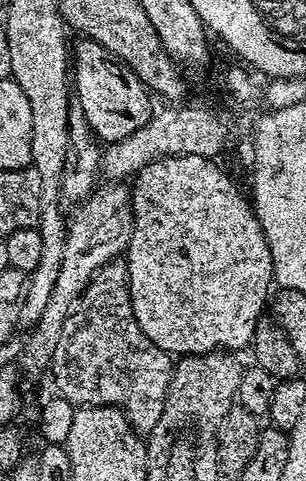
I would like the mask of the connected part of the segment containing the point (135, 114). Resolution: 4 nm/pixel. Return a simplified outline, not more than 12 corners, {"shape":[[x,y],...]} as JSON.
{"shape":[[102,44],[72,48],[78,108],[101,143],[152,119],[143,80]]}

